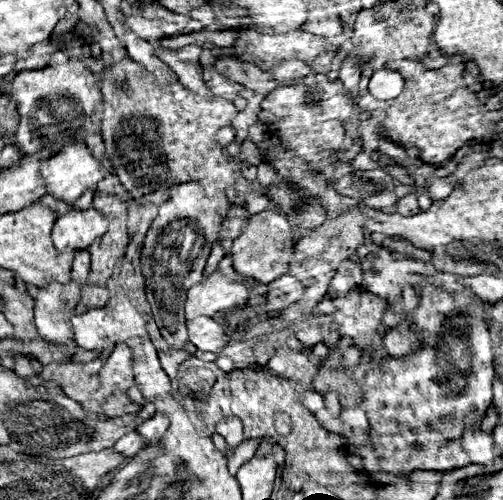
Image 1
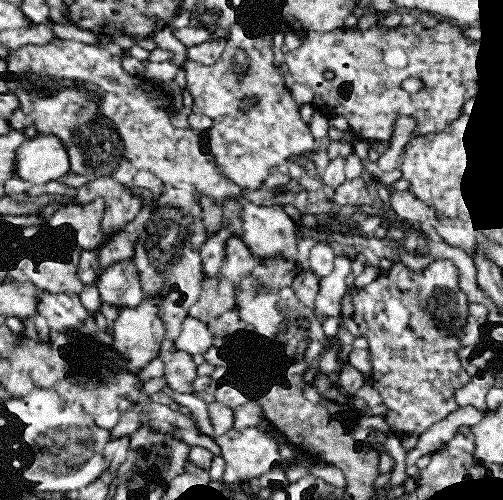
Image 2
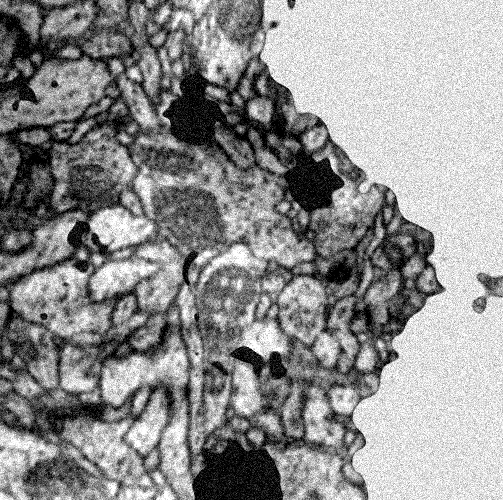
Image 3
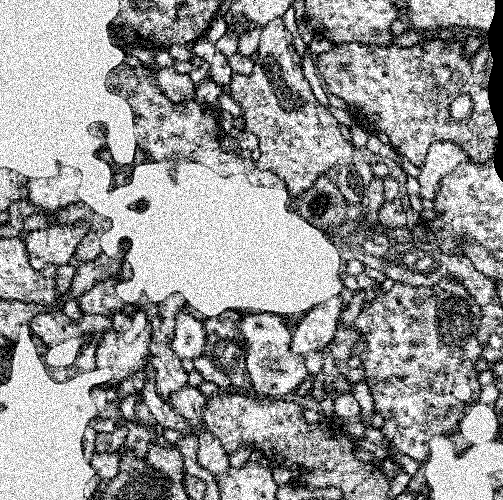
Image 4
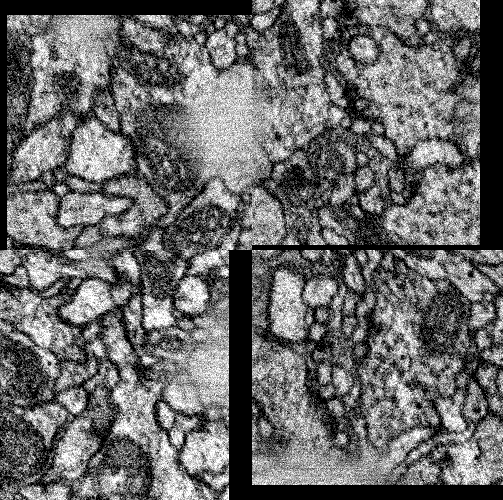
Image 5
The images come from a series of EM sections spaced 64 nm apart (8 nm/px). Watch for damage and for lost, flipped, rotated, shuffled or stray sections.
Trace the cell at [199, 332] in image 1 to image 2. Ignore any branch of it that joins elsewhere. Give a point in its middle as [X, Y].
[195, 342]

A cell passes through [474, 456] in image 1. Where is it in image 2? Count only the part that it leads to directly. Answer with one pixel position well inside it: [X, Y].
[473, 395]

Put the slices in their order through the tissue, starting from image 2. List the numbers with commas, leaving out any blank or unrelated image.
2, 4, 5, 3, 1

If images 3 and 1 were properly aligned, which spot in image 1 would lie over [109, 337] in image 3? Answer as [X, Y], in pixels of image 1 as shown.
[73, 289]

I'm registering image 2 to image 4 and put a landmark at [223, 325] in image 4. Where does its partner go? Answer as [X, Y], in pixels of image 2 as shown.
[236, 320]

